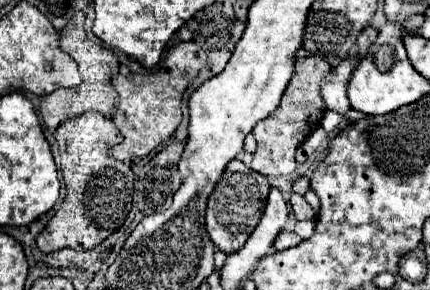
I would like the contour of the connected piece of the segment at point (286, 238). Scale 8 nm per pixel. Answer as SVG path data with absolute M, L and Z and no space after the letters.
M281 232L279 234L279 238L275 240L275 250L287 250L287 248L293 248L293 246L297 246L297 244L301 244L303 240L301 240L301 236L297 236L295 232Z

